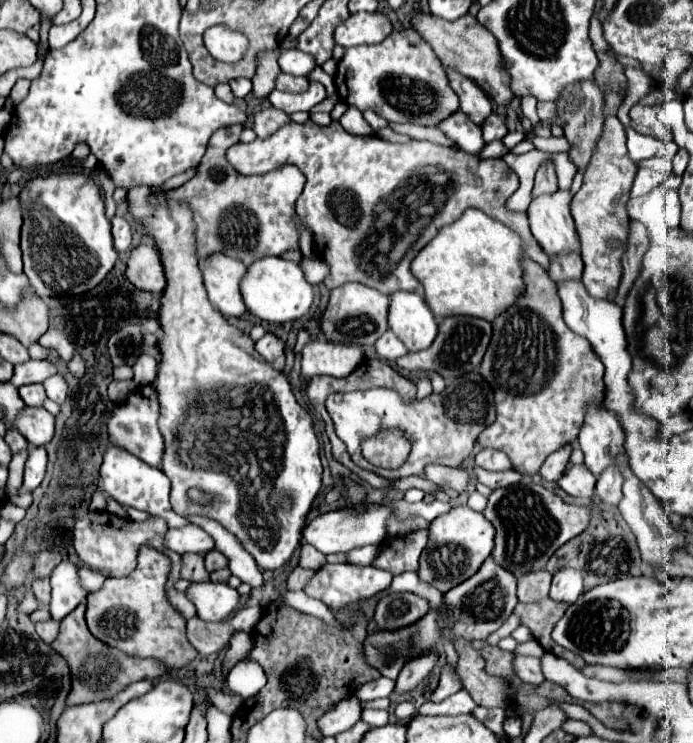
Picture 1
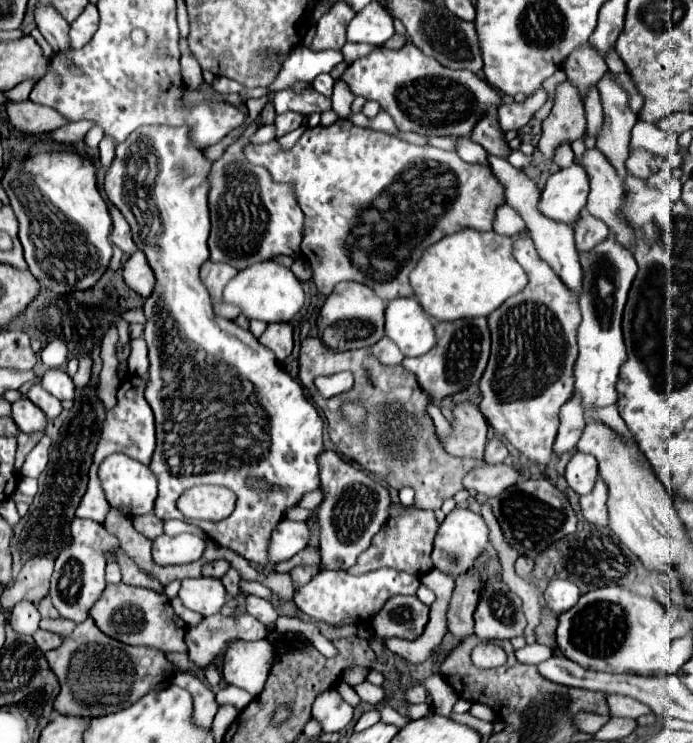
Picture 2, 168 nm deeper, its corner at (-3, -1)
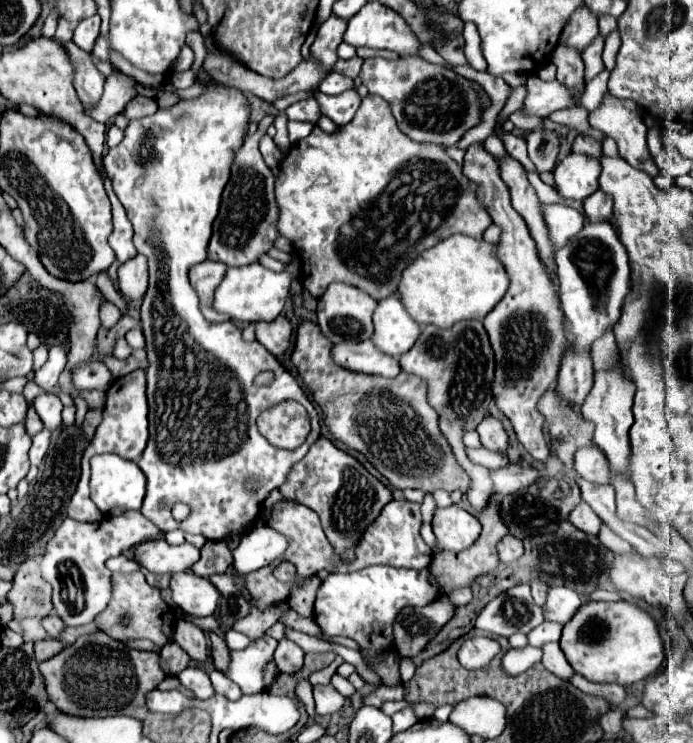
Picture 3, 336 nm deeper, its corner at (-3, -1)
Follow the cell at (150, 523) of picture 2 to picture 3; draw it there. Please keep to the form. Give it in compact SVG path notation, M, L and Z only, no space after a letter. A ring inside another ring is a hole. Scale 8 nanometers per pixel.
M129 510L121 516L103 518L99 522L77 522L65 518L57 528L55 536L47 542L45 554L41 556L43 578L53 586L53 606L57 616L65 626L83 626L95 620L111 600L111 570L105 568L105 560L119 556L139 542L157 538L161 532L157 526L151 526L141 512Z

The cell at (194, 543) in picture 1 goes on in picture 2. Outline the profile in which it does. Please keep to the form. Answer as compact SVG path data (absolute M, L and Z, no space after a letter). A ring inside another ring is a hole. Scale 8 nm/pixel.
M161 534L153 540L153 560L159 566L167 564L187 564L201 558L205 550L205 540L197 534L167 536Z

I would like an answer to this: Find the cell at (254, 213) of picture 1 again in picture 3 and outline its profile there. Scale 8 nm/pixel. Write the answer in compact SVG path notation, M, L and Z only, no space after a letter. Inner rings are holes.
M261 132L247 136L243 146L235 154L233 174L223 190L221 208L213 222L213 234L207 246L207 258L223 262L227 266L247 266L257 262L259 256L265 254L271 248L273 240L279 236L275 230L275 222L279 216L273 192L275 178L267 168L267 164L263 162L263 156L259 154L259 138Z

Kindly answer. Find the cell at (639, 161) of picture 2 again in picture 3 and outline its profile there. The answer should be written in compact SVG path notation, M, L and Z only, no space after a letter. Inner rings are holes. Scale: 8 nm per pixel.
M605 92L603 100L601 100L601 104L599 104L599 108L593 110L593 112L589 112L589 124L591 124L593 128L605 132L607 136L615 138L621 158L627 160L633 168L647 172L651 178L655 178L655 176L659 174L659 168L657 168L655 160L651 158L649 148L647 148L647 142L645 142L645 138L647 138L647 126L645 126L643 120L641 120L641 108L639 108L635 102L631 102L631 100L621 100L621 98L617 98L617 96Z

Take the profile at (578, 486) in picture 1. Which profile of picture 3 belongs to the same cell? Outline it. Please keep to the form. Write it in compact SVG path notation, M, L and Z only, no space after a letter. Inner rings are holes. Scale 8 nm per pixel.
M597 446L577 450L575 468L589 482L595 482L595 484L609 482L609 462L607 462L607 456L603 454L603 450L599 450Z

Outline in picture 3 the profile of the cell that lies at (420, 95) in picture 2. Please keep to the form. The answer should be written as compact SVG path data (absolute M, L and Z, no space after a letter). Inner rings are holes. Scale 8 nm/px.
M367 58L361 68L361 82L369 88L369 94L377 94L385 98L393 110L393 116L397 120L397 126L403 134L413 138L415 142L427 142L427 144L439 144L439 146L457 146L461 136L477 126L483 116L483 104L479 94L473 90L471 82L453 70L445 66L431 64L421 58L397 58L397 60L385 60L385 58Z

